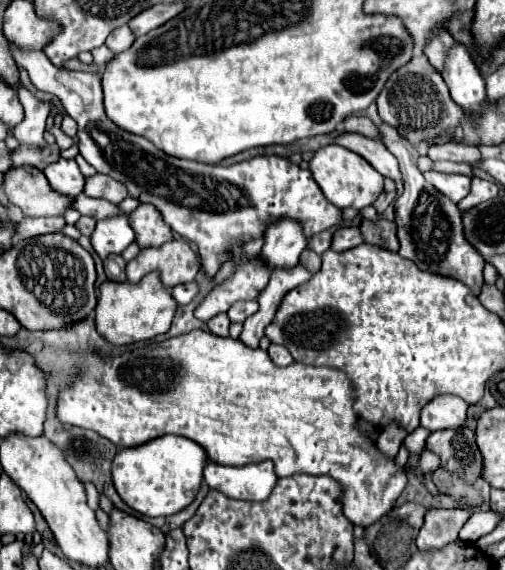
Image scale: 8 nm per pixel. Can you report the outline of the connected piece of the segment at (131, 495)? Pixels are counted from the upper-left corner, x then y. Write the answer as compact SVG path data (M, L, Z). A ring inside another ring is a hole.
M165 435L145 445L123 449L113 461L113 485L119 497L147 517L165 517L183 511L197 495L203 481L203 467L209 463L205 449L185 437Z

